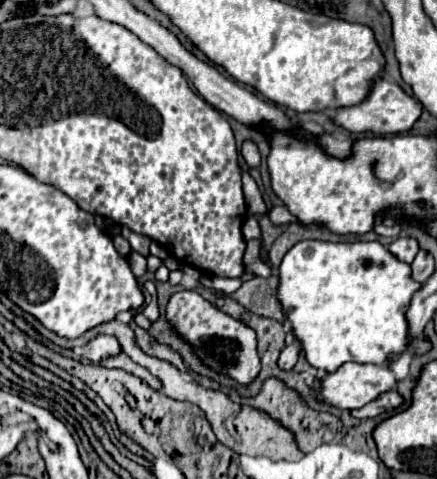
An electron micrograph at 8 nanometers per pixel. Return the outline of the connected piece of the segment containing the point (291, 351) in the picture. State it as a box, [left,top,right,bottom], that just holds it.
[278,341,300,371]

